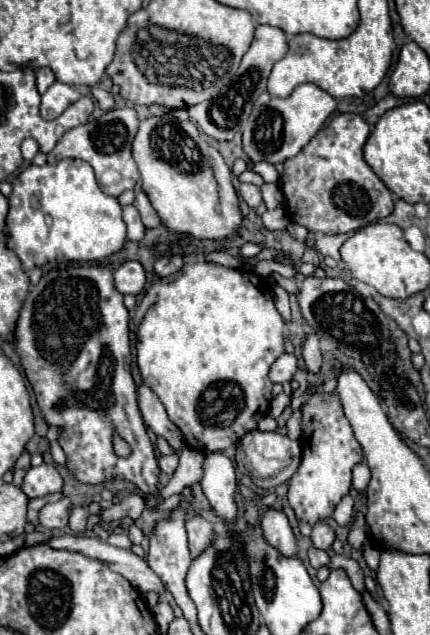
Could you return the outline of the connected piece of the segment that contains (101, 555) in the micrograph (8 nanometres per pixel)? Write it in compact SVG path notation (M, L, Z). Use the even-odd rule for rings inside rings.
M59 535L59 537L51 537L51 541L47 545L55 547L55 549L81 551L89 557L103 561L113 571L121 573L139 593L147 593L147 591L163 593L165 591L163 581L149 569L149 565L145 563L143 557L139 557L127 549L113 547L105 541L101 541L97 535L87 535L87 537L85 535Z

